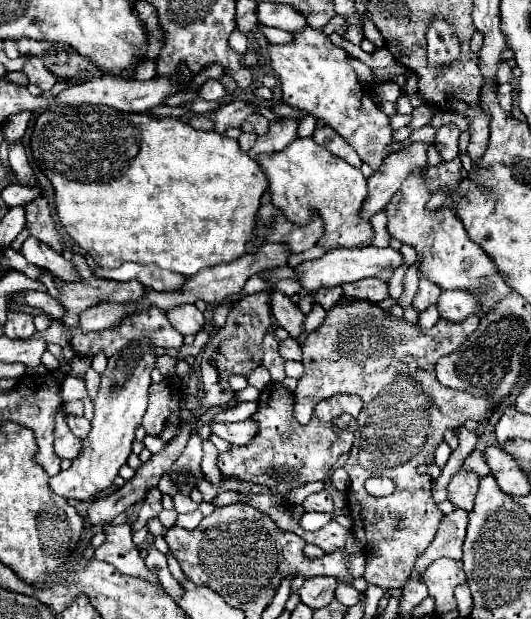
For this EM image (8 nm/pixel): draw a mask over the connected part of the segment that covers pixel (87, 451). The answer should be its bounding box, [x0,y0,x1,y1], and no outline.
[50,340,156,502]

